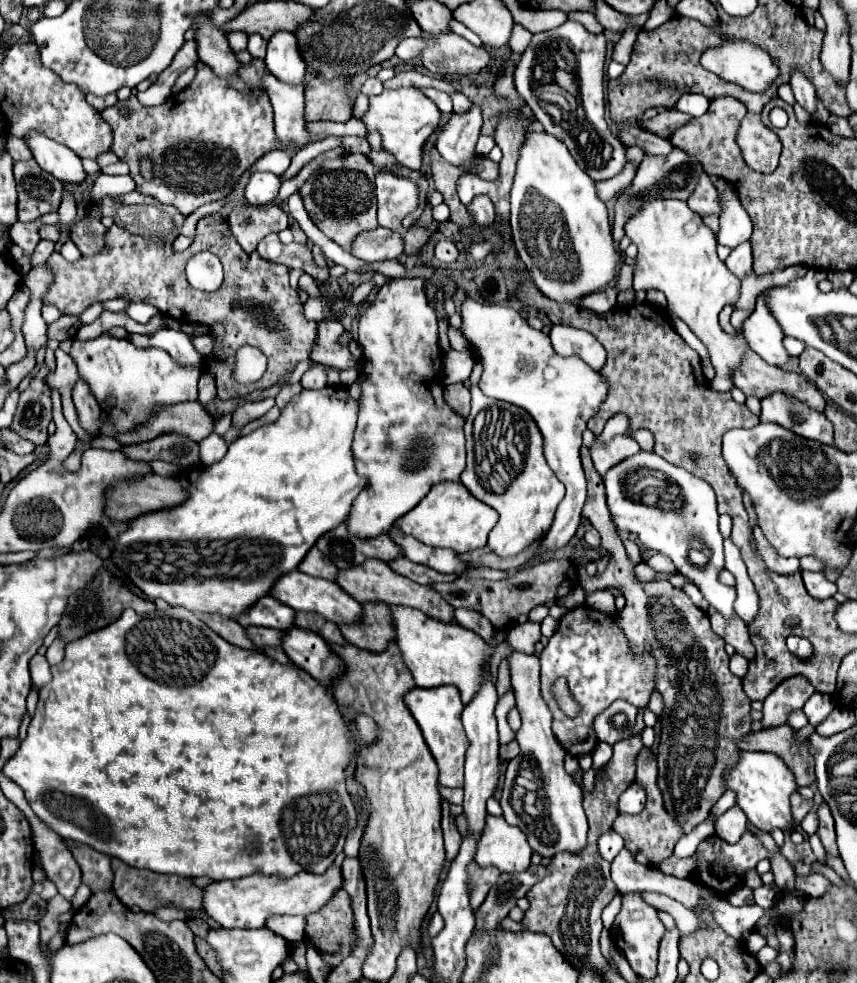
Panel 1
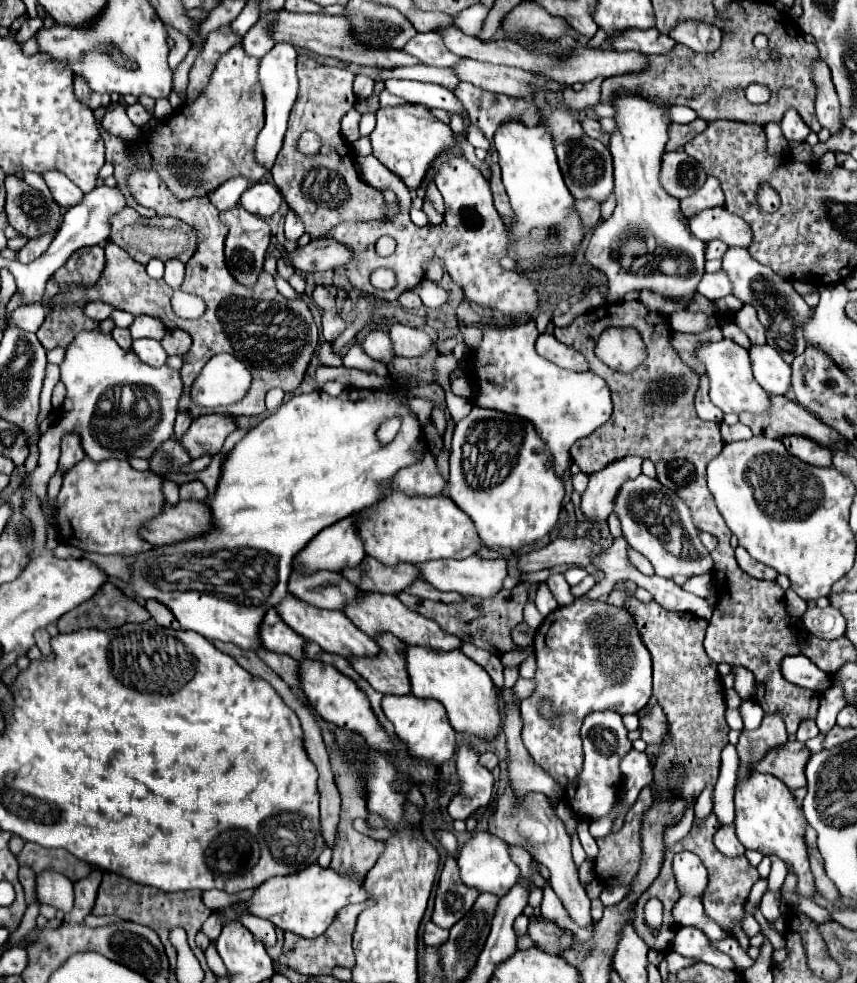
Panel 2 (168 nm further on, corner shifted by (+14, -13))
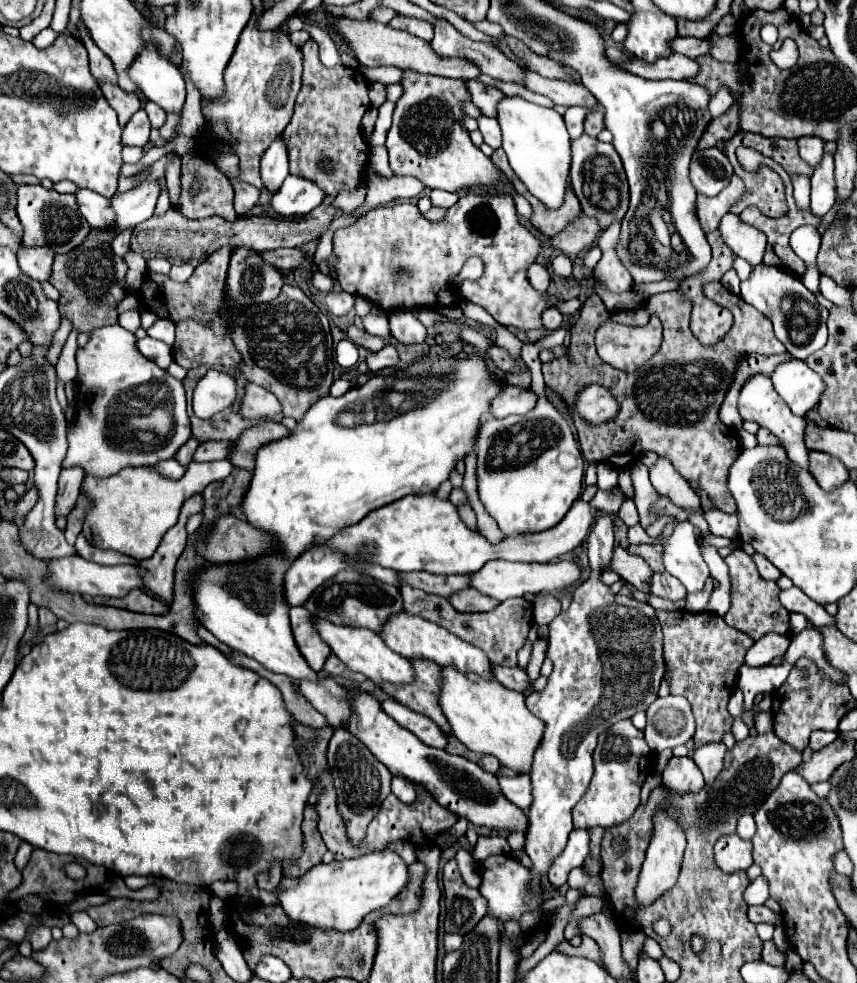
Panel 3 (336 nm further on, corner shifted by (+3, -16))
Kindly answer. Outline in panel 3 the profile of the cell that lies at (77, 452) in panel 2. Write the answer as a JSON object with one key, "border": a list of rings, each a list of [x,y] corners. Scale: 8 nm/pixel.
{"border":[[[82,468],[62,470],[58,480],[58,494],[56,494],[56,516],[68,516],[68,512],[74,508],[84,476],[86,474]]]}

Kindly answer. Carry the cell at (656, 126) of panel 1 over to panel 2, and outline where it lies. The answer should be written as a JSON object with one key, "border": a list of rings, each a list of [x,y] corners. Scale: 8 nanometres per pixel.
{"border":[[[699,117],[693,123],[687,123],[687,125],[677,125],[677,123],[669,125],[669,141],[665,145],[665,151],[677,151],[677,149],[681,149],[687,141],[691,141],[705,127],[707,127],[707,123],[703,119],[699,119]]]}

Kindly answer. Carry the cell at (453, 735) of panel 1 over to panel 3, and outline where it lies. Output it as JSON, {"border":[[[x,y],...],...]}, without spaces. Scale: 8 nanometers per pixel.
{"border":[[[388,698],[382,702],[382,710],[392,718],[396,720],[400,726],[404,726],[406,730],[410,730],[414,736],[418,736],[424,744],[428,746],[434,746],[434,748],[446,748],[446,734],[426,716],[422,714],[416,714],[414,710],[406,708],[404,704],[400,704],[398,700],[394,698]]]}

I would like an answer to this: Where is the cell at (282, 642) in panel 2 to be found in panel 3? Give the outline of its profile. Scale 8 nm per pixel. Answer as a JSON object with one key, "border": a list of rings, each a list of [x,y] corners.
{"border":[[[296,606],[290,610],[290,622],[292,622],[292,632],[296,638],[296,644],[310,664],[312,670],[320,672],[324,666],[324,660],[332,654],[328,644],[320,640],[320,634],[316,632],[316,626],[312,622],[312,616],[304,606]]]}

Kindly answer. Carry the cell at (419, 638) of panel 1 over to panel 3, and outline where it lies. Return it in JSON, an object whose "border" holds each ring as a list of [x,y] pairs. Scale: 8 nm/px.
{"border":[[[454,666],[442,668],[442,694],[440,694],[440,706],[452,726],[454,736],[472,752],[476,754],[490,754],[500,760],[500,766],[514,770],[516,774],[530,774],[532,770],[532,758],[536,748],[540,746],[542,734],[544,734],[544,722],[534,716],[526,704],[524,694],[504,688],[498,680],[484,680],[476,674],[462,674]]]}

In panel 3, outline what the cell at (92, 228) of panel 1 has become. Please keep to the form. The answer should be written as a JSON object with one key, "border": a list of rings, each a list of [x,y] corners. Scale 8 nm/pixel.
{"border":[[[86,240],[80,248],[56,256],[50,284],[60,292],[60,314],[68,316],[80,332],[92,332],[106,324],[118,324],[116,306],[126,296],[126,272],[126,262],[112,252],[110,244],[94,240]]]}

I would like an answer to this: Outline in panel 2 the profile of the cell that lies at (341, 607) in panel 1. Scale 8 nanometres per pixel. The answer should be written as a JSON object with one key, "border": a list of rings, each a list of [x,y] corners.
{"border":[[[287,593],[283,597],[283,601],[275,607],[279,617],[291,627],[295,629],[301,637],[311,639],[315,643],[319,643],[325,651],[329,653],[337,653],[341,657],[353,657],[353,655],[377,655],[377,645],[375,641],[365,635],[361,629],[357,629],[343,611],[325,611],[325,609],[317,609],[315,605],[305,605],[305,601],[297,601],[297,597],[293,597],[291,593]]]}

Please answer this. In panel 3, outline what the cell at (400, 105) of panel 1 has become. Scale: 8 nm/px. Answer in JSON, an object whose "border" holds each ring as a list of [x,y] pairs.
{"border":[[[402,70],[400,84],[404,92],[394,106],[392,128],[386,138],[390,168],[394,174],[414,176],[430,190],[440,188],[448,192],[510,184],[504,172],[500,172],[500,168],[496,168],[492,160],[472,144],[470,132],[462,124],[462,118],[466,116],[464,102],[470,100],[464,80]]]}

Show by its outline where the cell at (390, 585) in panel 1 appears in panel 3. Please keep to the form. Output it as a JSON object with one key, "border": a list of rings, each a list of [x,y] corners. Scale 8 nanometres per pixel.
{"border":[[[406,612],[396,614],[386,622],[380,636],[382,636],[382,640],[386,642],[388,648],[392,648],[400,656],[408,658],[410,662],[414,662],[414,660],[432,660],[442,668],[444,666],[456,666],[456,670],[464,672],[464,674],[472,672],[472,674],[484,676],[488,680],[494,678],[492,676],[492,662],[488,660],[488,656],[484,656],[484,652],[480,652],[476,646],[472,646],[468,642],[462,642],[458,636],[450,634],[442,626],[432,624],[432,622],[428,622],[420,616],[412,616],[412,614],[406,614]]]}

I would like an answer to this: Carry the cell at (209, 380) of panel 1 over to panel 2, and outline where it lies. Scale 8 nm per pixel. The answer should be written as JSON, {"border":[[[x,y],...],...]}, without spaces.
{"border":[[[179,411],[179,413],[177,413],[177,421],[175,421],[175,437],[181,437],[181,435],[189,429],[189,425],[191,425],[189,413]]]}

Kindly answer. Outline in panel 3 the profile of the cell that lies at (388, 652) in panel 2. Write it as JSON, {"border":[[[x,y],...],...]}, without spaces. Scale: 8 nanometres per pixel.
{"border":[[[414,660],[416,678],[412,684],[384,684],[382,690],[410,710],[432,718],[444,734],[452,734],[444,712],[440,712],[440,666],[430,660]]]}

